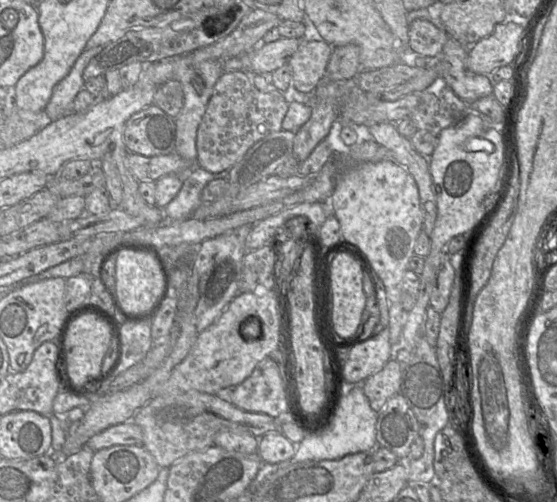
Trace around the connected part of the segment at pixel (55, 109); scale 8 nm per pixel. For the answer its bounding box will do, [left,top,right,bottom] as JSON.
[44,46,102,121]

